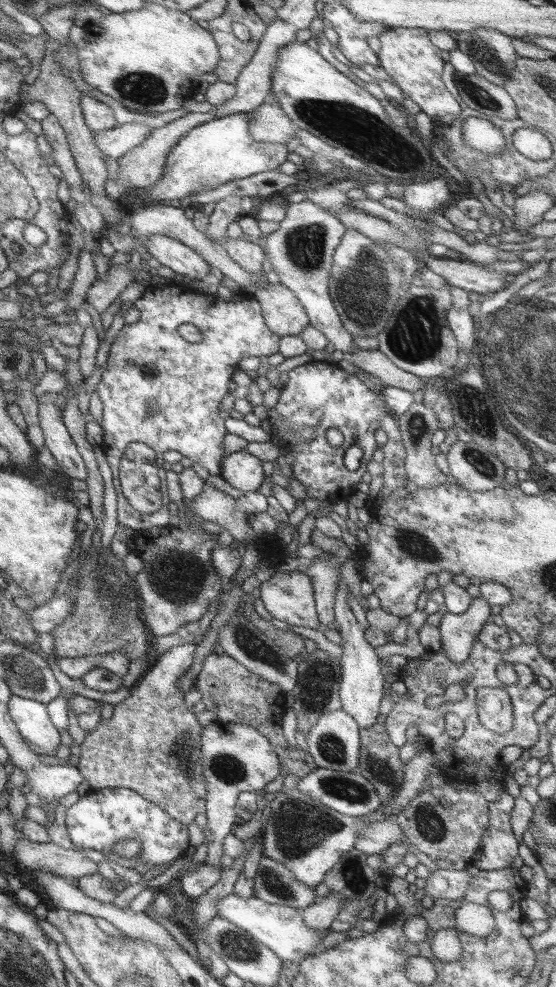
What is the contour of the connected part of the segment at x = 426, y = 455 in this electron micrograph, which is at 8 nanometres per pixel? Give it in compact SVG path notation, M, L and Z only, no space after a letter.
M411 404L409 410L401 416L395 416L397 426L399 426L399 434L401 434L401 442L405 448L405 476L407 476L407 486L409 490L429 490L429 488L437 488L439 484L445 484L445 476L439 472L439 468L435 466L435 456L431 454L431 434L433 430L439 428L439 422L435 418L435 414L425 408L423 404Z

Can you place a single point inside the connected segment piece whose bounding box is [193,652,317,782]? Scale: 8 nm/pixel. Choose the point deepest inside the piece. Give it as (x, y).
(236, 696)

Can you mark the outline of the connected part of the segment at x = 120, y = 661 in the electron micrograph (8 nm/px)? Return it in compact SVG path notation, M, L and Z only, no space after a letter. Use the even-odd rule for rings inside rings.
M113 650L107 654L95 654L95 656L81 656L81 658L59 658L57 666L59 670L71 678L71 680L81 680L87 672L91 672L93 668L101 668L101 670L109 670L117 676L125 676L125 666L129 664L129 658L123 650Z

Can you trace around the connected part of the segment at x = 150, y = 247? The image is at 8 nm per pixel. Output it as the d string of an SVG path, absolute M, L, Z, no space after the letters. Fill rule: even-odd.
M153 234L143 240L145 252L149 252L151 258L155 258L161 266L173 270L175 274L181 274L183 278L189 276L191 280L201 280L205 274L209 274L209 264L195 254L189 246L171 240L161 234Z

